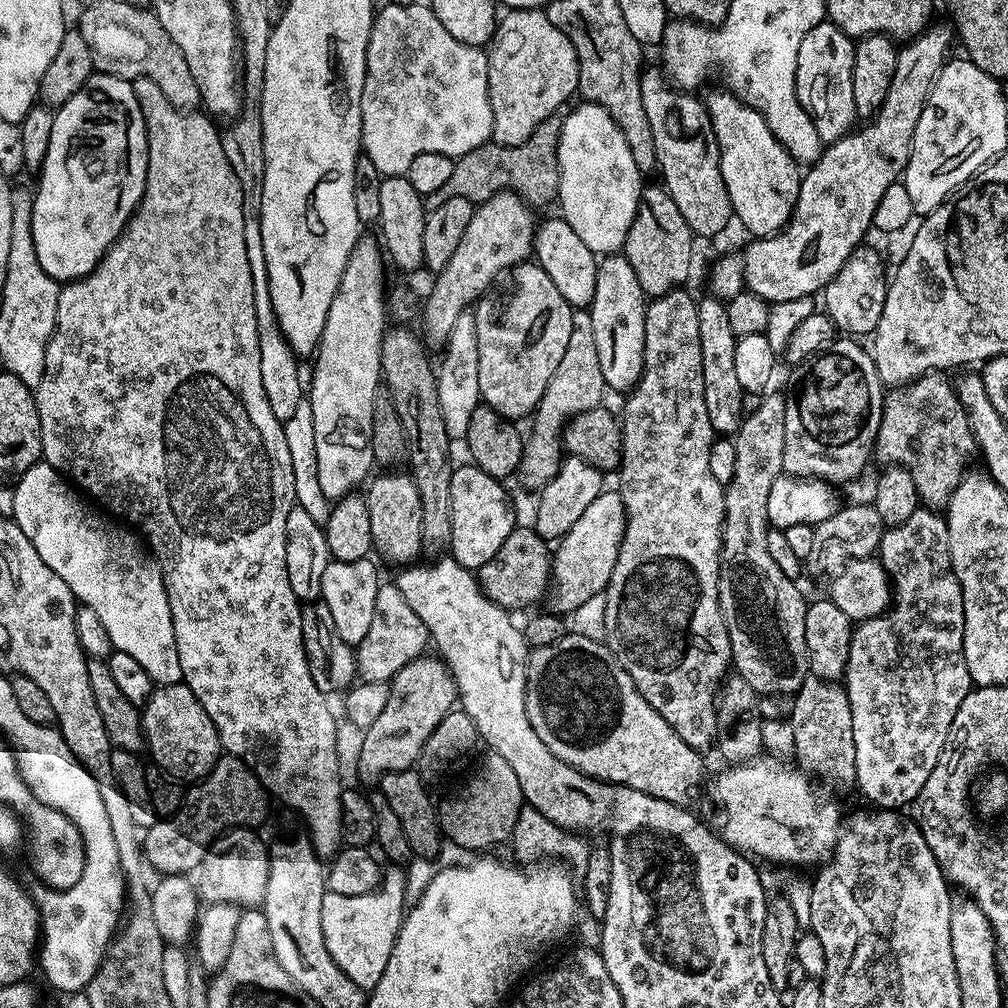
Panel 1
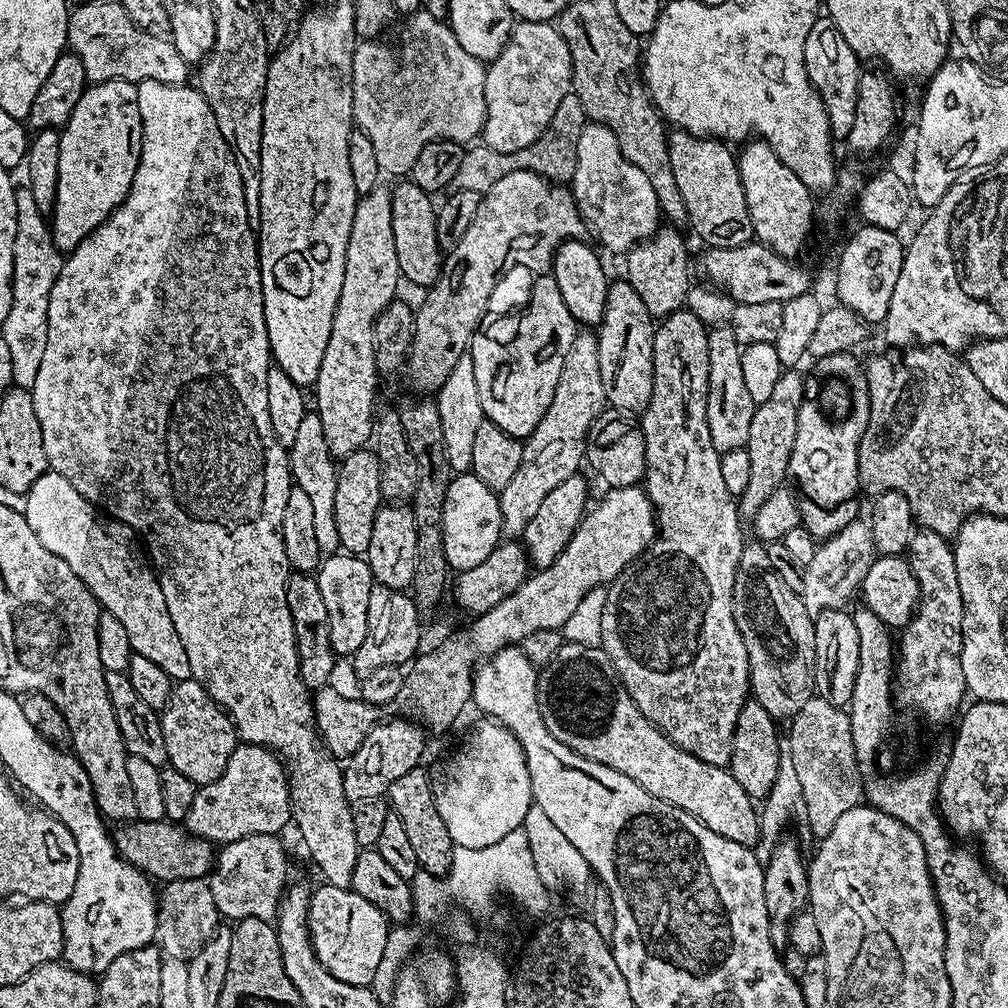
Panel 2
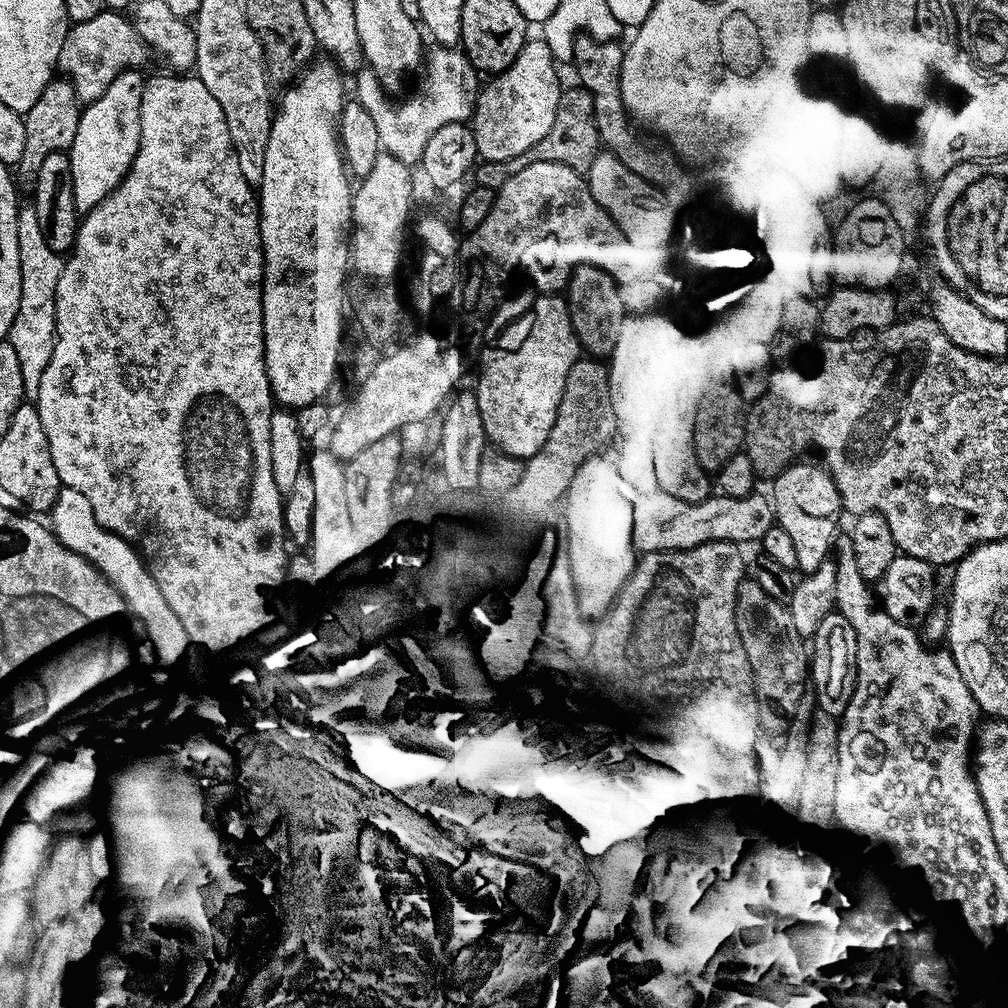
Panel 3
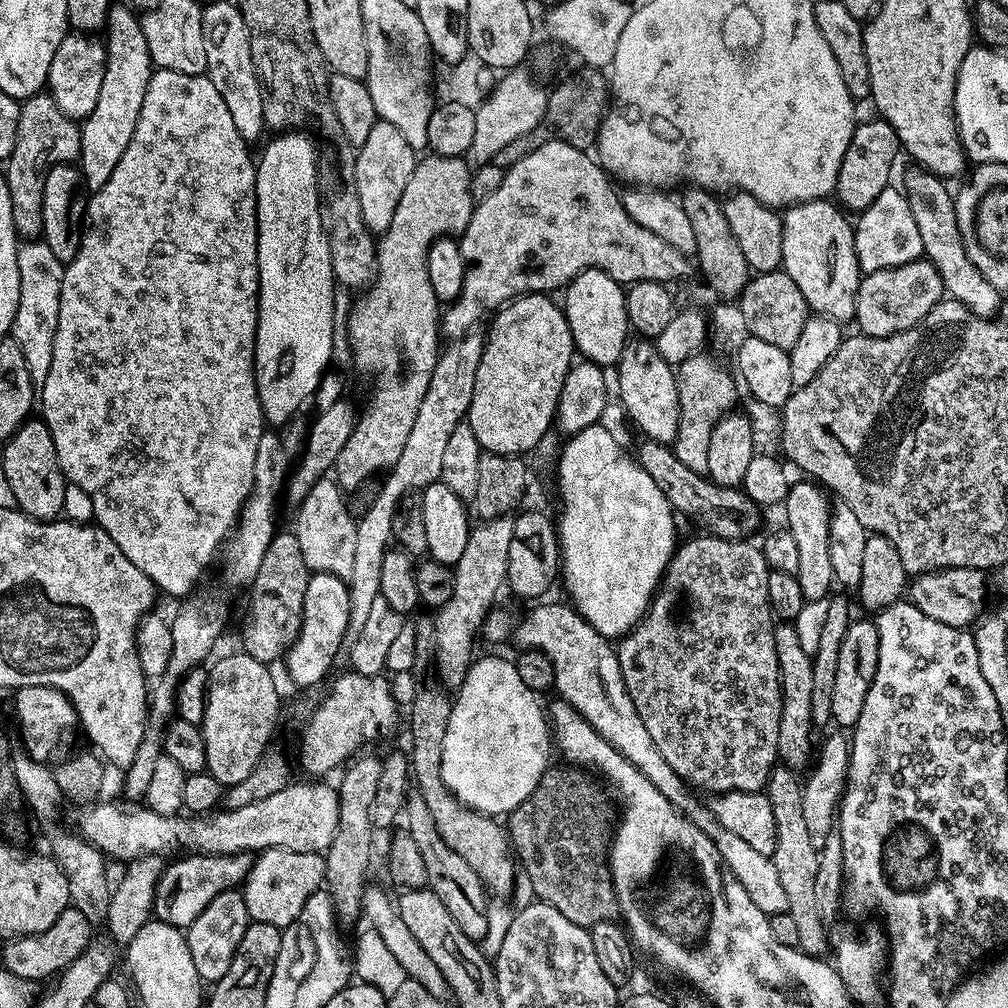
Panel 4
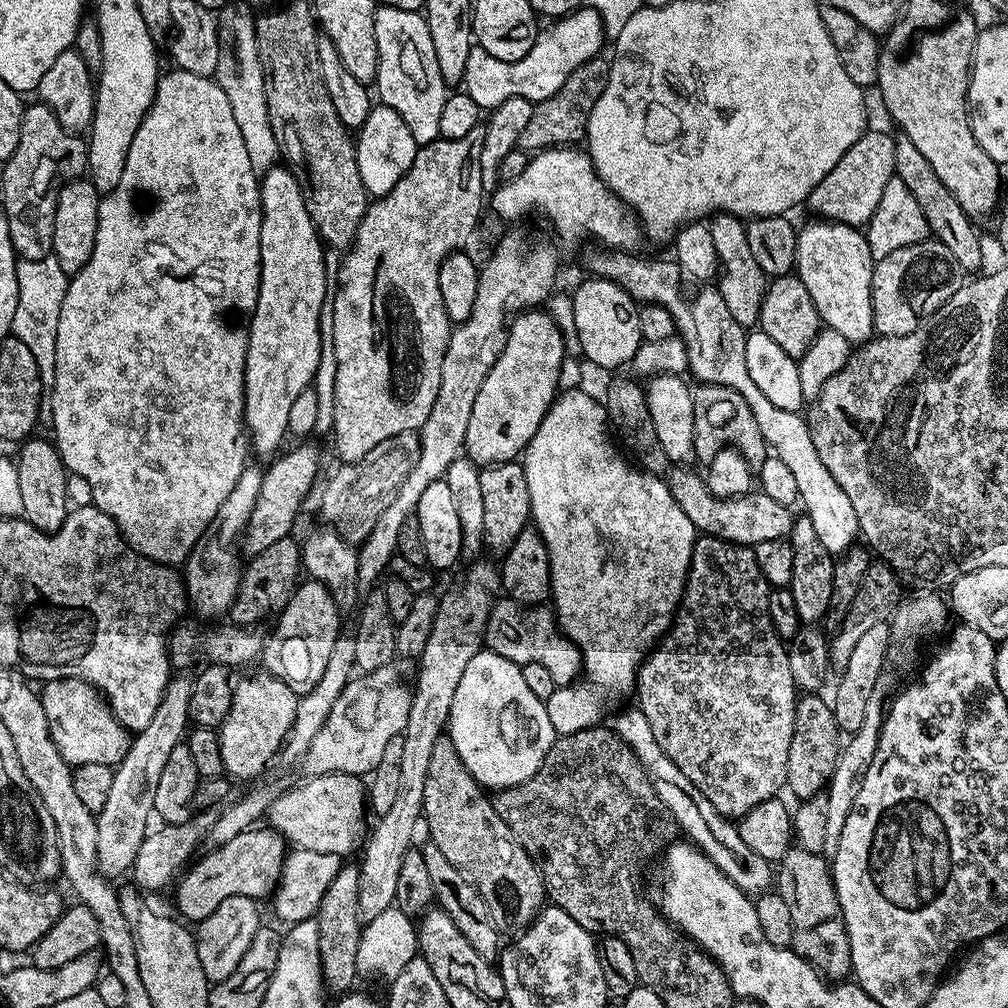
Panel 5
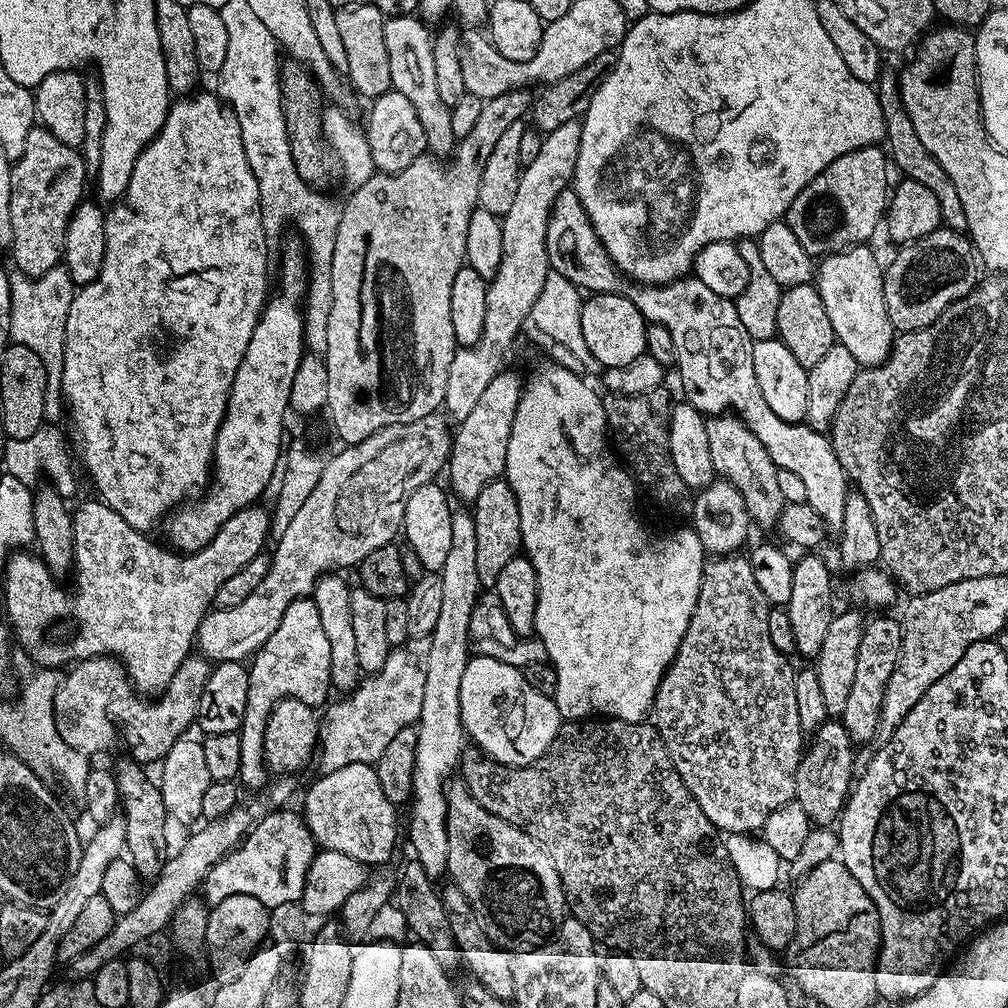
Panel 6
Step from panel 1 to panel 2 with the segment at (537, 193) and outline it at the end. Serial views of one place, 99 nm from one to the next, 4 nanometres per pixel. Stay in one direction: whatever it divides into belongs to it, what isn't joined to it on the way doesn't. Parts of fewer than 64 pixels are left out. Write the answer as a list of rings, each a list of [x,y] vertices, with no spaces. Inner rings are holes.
[[[574,94],[562,98],[558,110],[554,110],[554,118],[550,118],[550,126],[526,150],[514,150],[514,154],[500,154],[498,150],[490,150],[483,144],[477,143],[477,148],[469,147],[465,151],[462,163],[454,174],[451,187],[457,192],[474,190],[481,194],[488,192],[494,182],[506,178],[506,174],[514,174],[514,170],[530,170],[537,172],[546,180],[561,186],[567,185],[574,178],[576,169],[576,151],[578,138],[585,124],[589,123],[588,115],[582,110],[582,102]]]

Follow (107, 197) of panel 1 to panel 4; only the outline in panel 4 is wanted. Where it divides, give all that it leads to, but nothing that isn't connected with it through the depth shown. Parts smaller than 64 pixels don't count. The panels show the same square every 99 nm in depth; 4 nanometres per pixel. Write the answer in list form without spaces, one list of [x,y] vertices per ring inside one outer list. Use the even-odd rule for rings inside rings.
[[[109,7],[107,32],[108,60],[104,63],[102,94],[98,94],[98,106],[94,106],[94,110],[88,115],[88,119],[83,121],[80,129],[78,167],[84,175],[85,185],[92,190],[104,185],[106,178],[114,174],[118,158],[126,154],[126,146],[130,146],[138,114],[142,110],[142,98],[146,94],[146,86],[154,71],[150,50],[146,50],[146,38],[142,34],[140,21],[131,7]]]

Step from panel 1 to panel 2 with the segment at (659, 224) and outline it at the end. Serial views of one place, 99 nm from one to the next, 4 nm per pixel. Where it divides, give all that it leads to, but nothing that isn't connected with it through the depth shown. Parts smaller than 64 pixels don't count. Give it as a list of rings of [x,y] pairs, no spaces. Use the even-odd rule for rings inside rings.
[[[667,226],[657,228],[647,240],[629,248],[626,259],[623,275],[628,284],[634,286],[638,298],[642,298],[649,316],[663,318],[685,307],[687,292],[694,280],[688,277],[688,244],[678,229]]]

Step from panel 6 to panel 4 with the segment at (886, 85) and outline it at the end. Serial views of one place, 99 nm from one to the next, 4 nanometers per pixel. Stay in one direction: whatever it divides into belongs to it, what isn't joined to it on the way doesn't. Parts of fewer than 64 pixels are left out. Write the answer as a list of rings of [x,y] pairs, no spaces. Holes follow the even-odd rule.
[[[919,166],[912,169],[904,176],[902,191],[908,197],[910,214],[914,214],[914,222],[918,226],[918,234],[922,234],[924,256],[938,270],[944,283],[944,291],[951,299],[959,304],[966,305],[975,316],[992,318],[1000,311],[1002,293],[990,282],[984,280],[984,275],[970,262],[964,249],[962,234],[958,230],[956,217],[956,201],[953,193],[941,177]]]

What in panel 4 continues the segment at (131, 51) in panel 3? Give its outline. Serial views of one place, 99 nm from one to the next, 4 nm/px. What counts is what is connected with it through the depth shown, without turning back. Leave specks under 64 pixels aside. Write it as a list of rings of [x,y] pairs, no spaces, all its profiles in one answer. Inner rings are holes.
[[[69,31],[61,36],[58,50],[52,52],[48,63],[48,82],[46,91],[58,102],[58,110],[71,120],[83,122],[98,106],[98,94],[102,94],[104,63],[108,60],[108,49],[103,39],[92,34]]]

